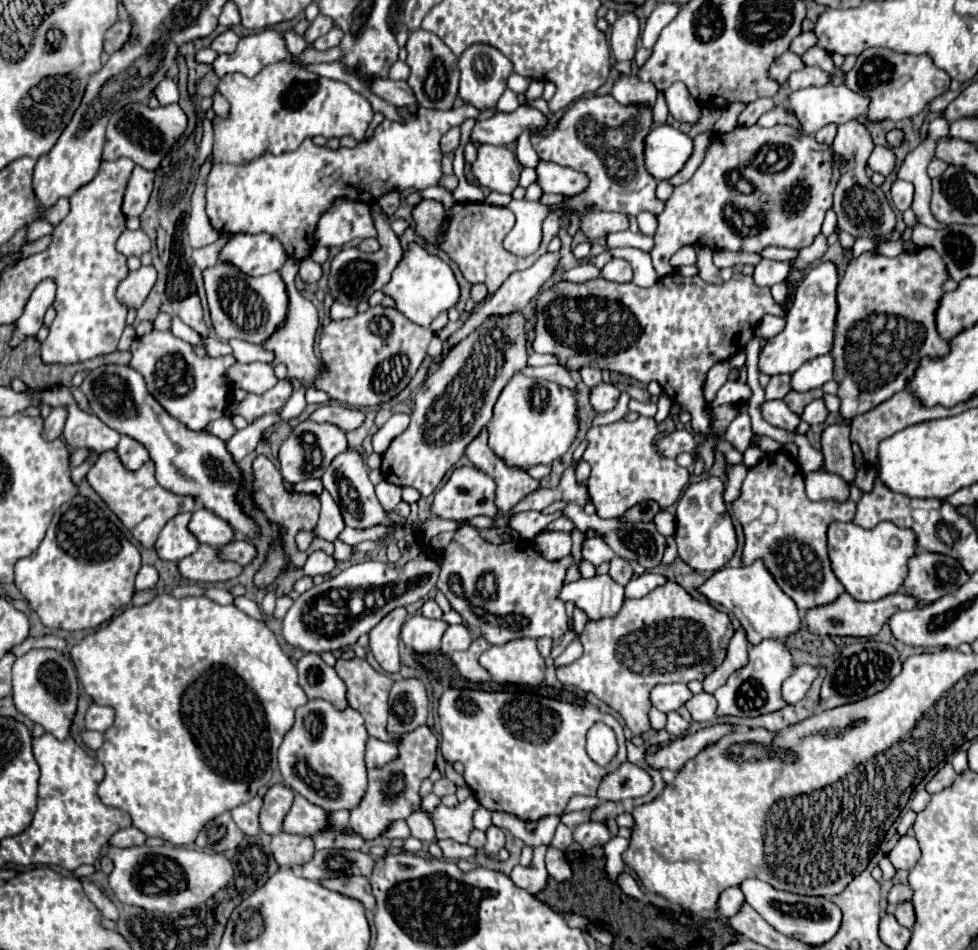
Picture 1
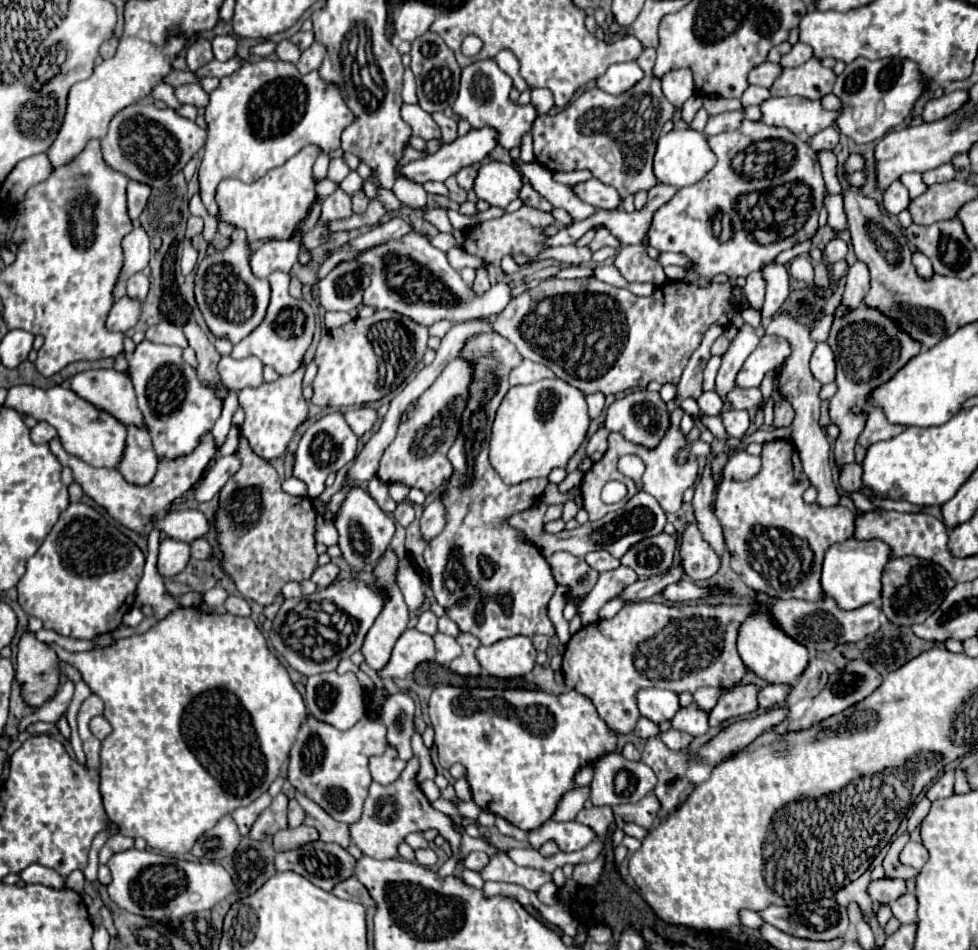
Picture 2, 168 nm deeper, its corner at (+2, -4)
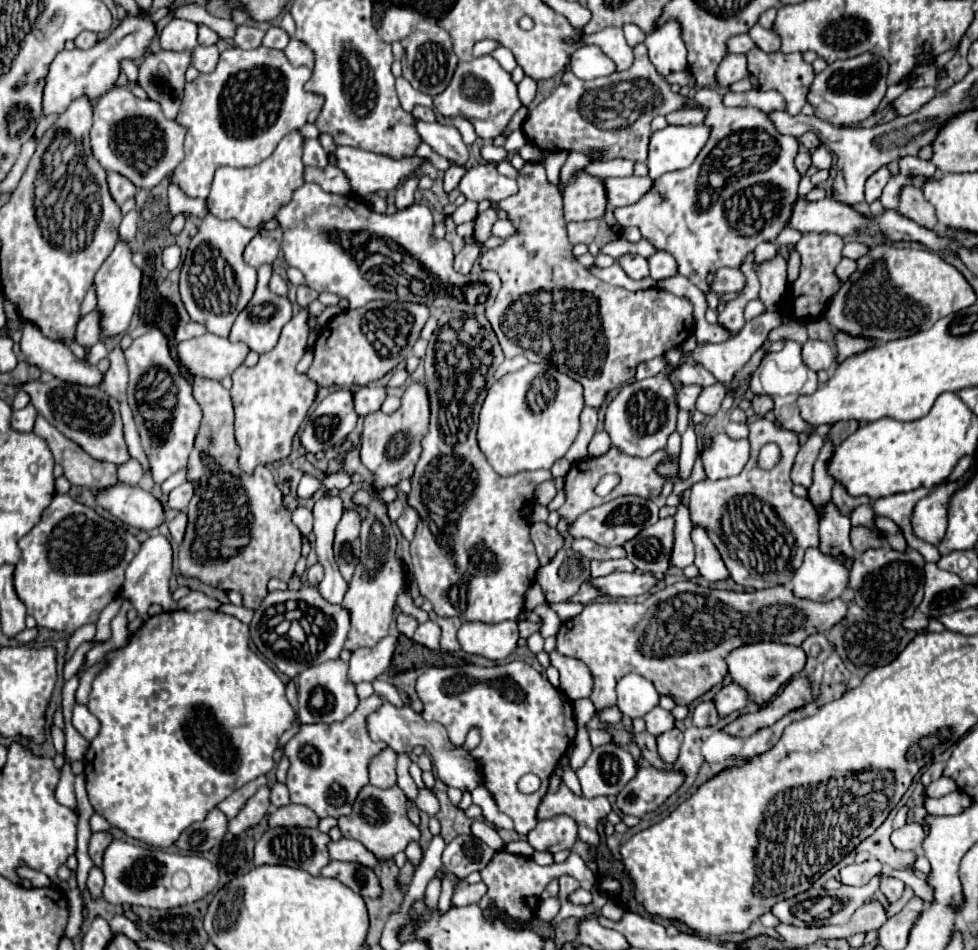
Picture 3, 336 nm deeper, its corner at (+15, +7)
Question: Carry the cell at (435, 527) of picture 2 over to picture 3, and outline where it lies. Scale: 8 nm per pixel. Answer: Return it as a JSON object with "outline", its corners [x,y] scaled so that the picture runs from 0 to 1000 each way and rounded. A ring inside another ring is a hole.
{"outline":[[[415,534],[415,536],[413,536],[413,540],[409,542],[409,546],[405,548],[405,553],[409,555],[411,563],[413,563],[417,569],[421,569],[421,565],[423,565],[423,559],[425,559],[425,553],[427,553],[427,548],[429,548],[429,544],[427,544],[425,536],[421,536],[421,534]]]}

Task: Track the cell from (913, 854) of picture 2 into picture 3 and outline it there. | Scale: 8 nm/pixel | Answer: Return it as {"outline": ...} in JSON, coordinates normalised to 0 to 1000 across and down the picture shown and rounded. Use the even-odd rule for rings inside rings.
{"outline":[[[926,866],[912,877],[912,889],[920,896],[937,896],[945,885],[945,871],[941,866]]]}

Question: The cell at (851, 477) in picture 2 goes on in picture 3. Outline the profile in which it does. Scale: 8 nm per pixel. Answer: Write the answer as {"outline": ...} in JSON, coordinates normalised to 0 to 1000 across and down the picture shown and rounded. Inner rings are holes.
{"outline":[[[855,506],[853,513],[851,513],[851,527],[857,532],[857,536],[859,536],[863,542],[869,542],[875,532],[890,529],[888,523],[871,523],[871,521],[863,515],[863,511],[861,511],[859,506]]]}

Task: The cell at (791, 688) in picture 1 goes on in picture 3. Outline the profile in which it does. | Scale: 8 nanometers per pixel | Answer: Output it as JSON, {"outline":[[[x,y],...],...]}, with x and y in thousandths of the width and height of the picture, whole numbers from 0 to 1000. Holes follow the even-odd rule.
{"outline":[[[746,719],[746,721],[736,725],[736,729],[730,734],[730,738],[732,738],[736,753],[746,753],[748,748],[761,746],[763,740],[767,738],[767,734],[765,734],[765,727],[759,721]]]}

